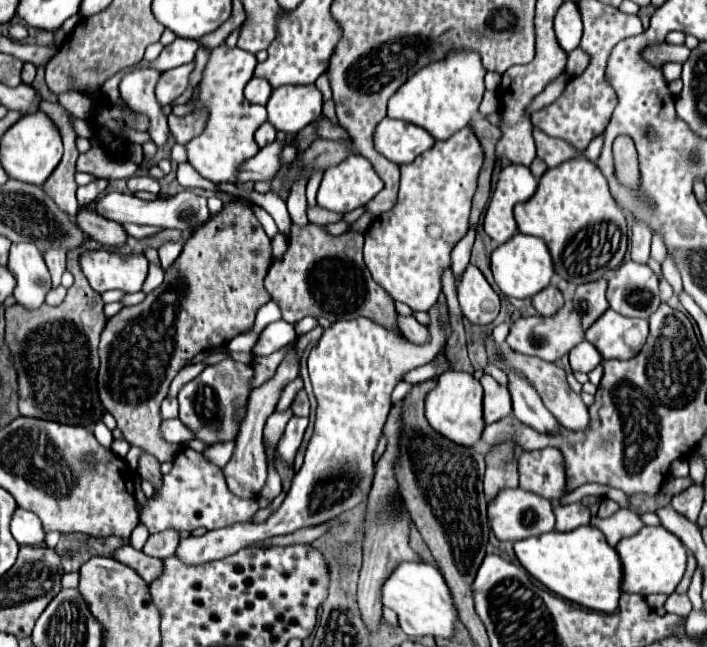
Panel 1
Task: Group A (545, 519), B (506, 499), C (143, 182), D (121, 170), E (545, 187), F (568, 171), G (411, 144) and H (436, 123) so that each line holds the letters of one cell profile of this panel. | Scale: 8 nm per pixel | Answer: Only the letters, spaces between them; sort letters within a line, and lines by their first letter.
A B
C
D
E F
G
H

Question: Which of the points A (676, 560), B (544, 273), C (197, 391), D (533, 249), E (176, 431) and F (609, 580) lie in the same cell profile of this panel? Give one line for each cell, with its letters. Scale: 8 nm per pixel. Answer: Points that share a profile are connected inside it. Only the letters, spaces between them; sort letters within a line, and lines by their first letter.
A
B D
C
E
F

